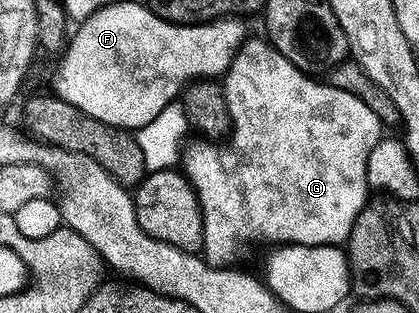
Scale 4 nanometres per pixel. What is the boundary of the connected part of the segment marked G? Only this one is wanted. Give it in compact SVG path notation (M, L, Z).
M249 37L234 56L230 68L222 76L224 99L230 108L230 120L232 121L232 132L226 144L221 144L216 140L198 140L200 142L194 143L193 146L191 143L187 147L182 158L182 173L190 180L190 184L200 201L202 228L204 229L202 257L208 265L217 268L227 267L231 263L228 261L235 256L236 249L243 242L256 242L259 238L264 242L272 242L271 244L340 246L347 243L354 220L358 216L358 212L362 212L366 201L364 190L369 189L366 164L370 160L370 152L374 152L374 144L378 144L382 137L382 124L378 120L378 116L374 116L374 112L370 112L370 108L366 108L366 104L362 104L362 100L358 100L358 96L354 96L350 92L342 92L342 88L329 86L324 80L315 82L312 79L315 77L299 70L293 62L286 60L286 56L282 56L273 48L271 42L263 37L260 38Z

